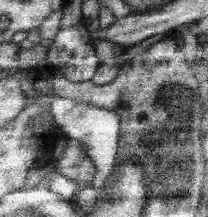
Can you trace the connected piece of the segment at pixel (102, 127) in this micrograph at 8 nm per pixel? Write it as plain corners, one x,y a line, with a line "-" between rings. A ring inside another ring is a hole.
40,87
36,91
42,91
46,95
52,97
52,115
56,117
56,125
60,129
60,133
66,137
66,139
72,139
72,141
80,141
86,151
88,151
88,159
98,167
98,173
96,173
96,179
92,183
92,187
96,187
98,191
104,187
108,175
112,171
116,171
116,157
118,157
118,151
120,151
120,137
122,137
122,117
118,111
112,111
112,109
102,109
102,107
94,107
90,103
80,103
76,99
62,99
62,97
56,97
52,93
52,89
46,89
46,87

